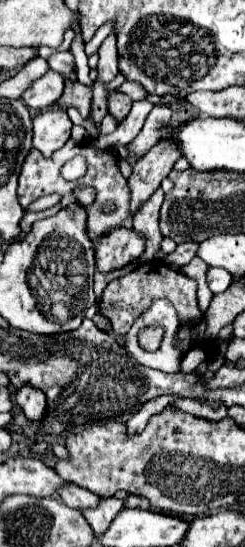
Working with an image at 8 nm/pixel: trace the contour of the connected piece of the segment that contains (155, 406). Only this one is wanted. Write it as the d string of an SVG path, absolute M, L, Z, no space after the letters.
M158 396L158 398L154 398L154 400L146 402L146 404L126 422L128 434L138 434L138 432L142 432L142 430L146 428L148 420L150 420L154 414L162 412L162 410L166 408L166 404L170 404L172 400L176 400L176 398L172 398L172 396Z

